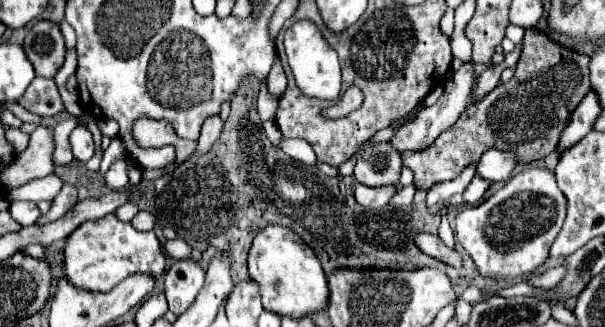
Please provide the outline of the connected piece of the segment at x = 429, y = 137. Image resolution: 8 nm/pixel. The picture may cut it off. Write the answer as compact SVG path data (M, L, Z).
M463 63L461 69L457 69L457 71L453 73L453 77L445 83L445 91L443 91L443 95L439 97L439 101L437 101L433 107L425 107L425 109L415 117L415 121L411 121L411 123L407 123L403 129L399 129L389 143L391 143L399 153L427 149L445 129L449 129L449 127L457 121L459 113L463 113L463 109L471 105L473 85L475 85L475 75L473 75L473 69L471 69L471 63Z

